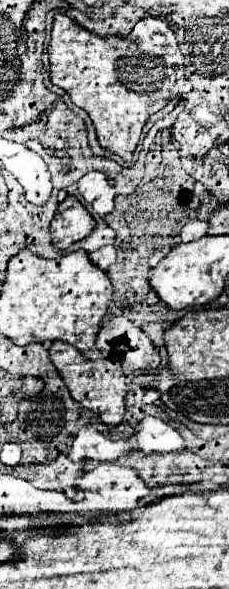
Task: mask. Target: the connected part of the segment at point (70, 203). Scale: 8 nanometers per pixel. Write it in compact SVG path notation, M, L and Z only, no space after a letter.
M68 195L56 211L56 217L52 219L50 231L52 231L52 243L58 249L68 249L72 243L84 239L94 229L94 219L86 211L86 207L72 195Z

